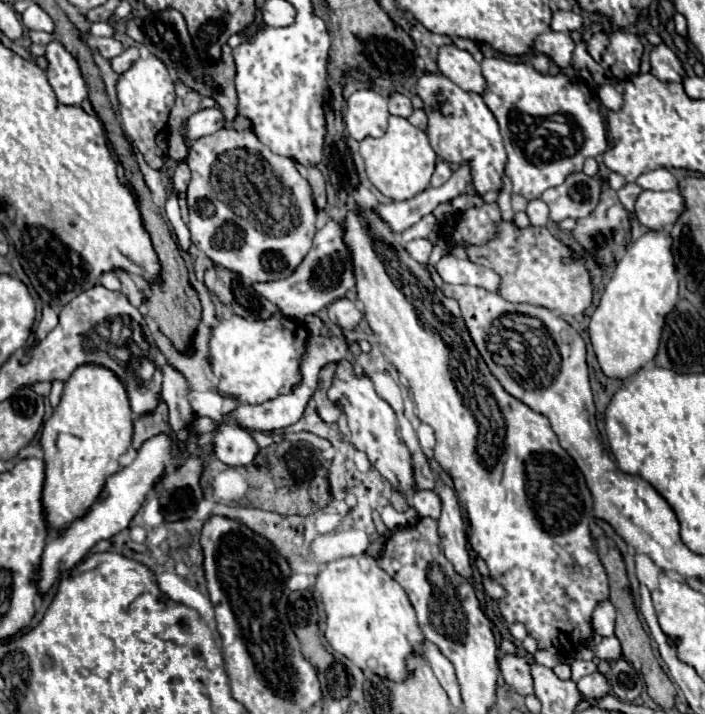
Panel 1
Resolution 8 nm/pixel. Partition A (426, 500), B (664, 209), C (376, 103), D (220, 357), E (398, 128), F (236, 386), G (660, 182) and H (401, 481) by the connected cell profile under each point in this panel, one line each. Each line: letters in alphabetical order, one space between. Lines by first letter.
A
B
C
D F
E
G
H

